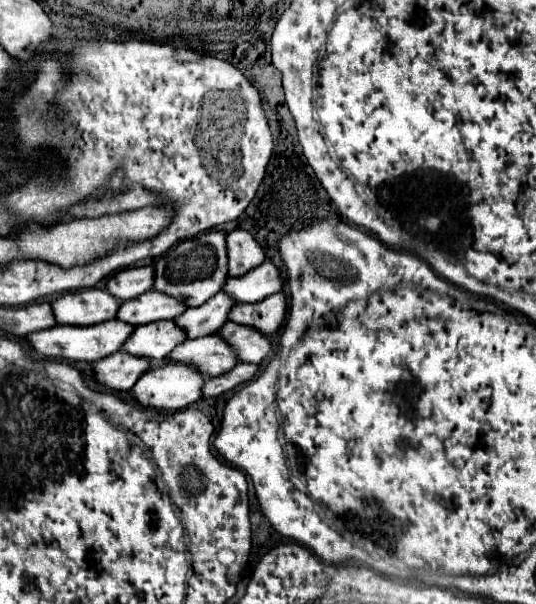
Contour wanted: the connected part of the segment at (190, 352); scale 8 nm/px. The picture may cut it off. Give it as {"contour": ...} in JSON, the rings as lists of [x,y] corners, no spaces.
{"contour":[[[217,333],[181,343],[165,361],[183,361],[195,365],[209,377],[223,375],[239,363],[235,351],[231,351],[231,345],[227,345],[227,341],[223,341],[223,337],[219,337]]]}

